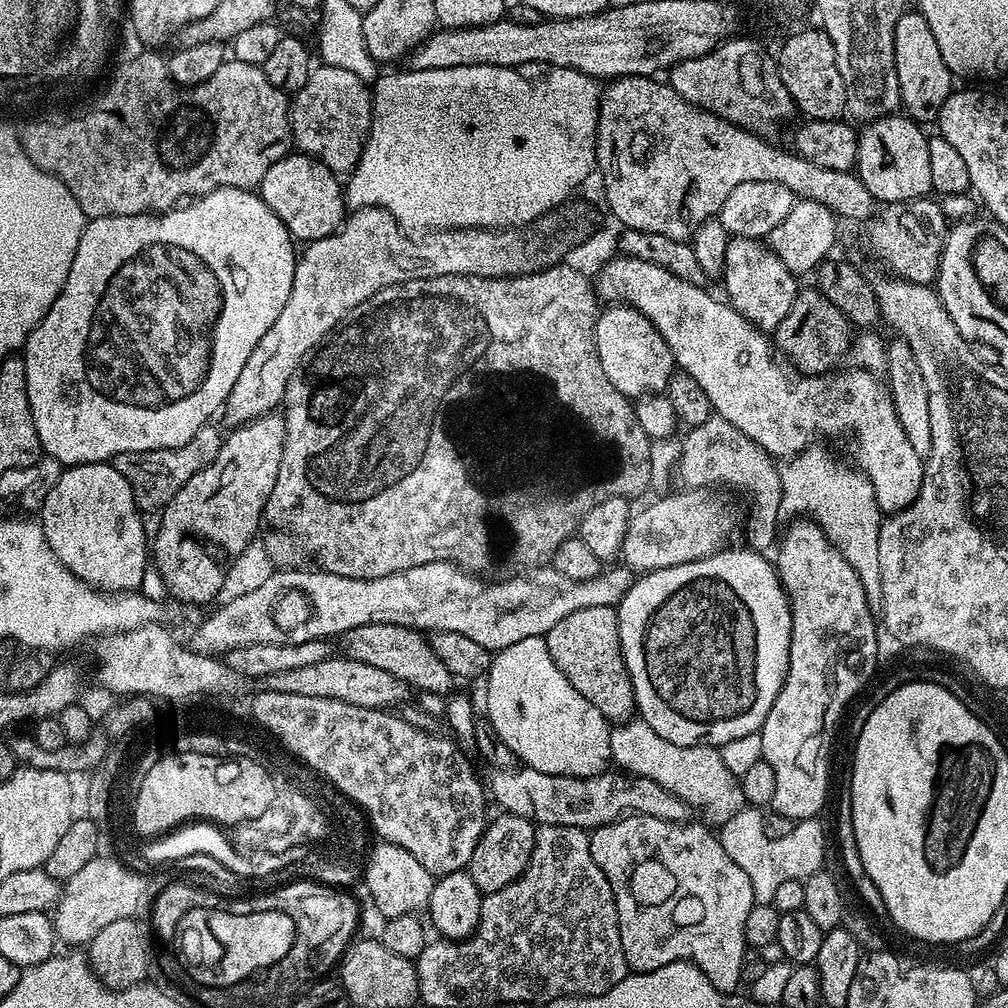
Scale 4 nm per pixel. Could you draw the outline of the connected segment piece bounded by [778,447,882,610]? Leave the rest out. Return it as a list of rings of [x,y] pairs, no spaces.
[[[808,447],[781,463],[778,468],[780,511],[788,518],[810,517],[824,531],[842,558],[854,566],[868,604],[876,610],[882,605],[882,578],[878,574],[878,534],[882,513],[863,471],[855,467],[835,468],[835,464],[836,460],[830,453]]]

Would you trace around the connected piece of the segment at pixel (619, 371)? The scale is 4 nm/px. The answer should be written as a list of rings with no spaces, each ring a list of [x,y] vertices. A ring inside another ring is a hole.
[[[619,302],[599,313],[596,318],[596,349],[602,371],[623,396],[639,398],[655,396],[668,391],[668,383],[674,371],[674,361],[666,338],[658,334],[654,322],[636,308]]]

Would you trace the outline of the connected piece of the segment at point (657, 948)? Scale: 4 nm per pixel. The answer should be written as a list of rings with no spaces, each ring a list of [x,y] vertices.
[[[623,816],[589,835],[590,854],[594,862],[598,862],[598,870],[606,874],[606,882],[610,882],[618,910],[622,950],[633,973],[653,972],[667,964],[687,960],[702,970],[717,990],[732,994],[742,984],[746,918],[756,899],[750,878],[746,878],[742,866],[722,850],[719,835],[711,827],[696,823],[675,824],[649,816]]]

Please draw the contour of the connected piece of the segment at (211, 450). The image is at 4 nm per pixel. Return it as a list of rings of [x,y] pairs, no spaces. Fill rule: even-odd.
[[[206,426],[177,448],[163,448],[162,450],[150,450],[149,452],[123,452],[114,457],[114,463],[118,474],[130,482],[130,490],[134,494],[134,502],[141,513],[159,513],[198,474],[198,470],[206,470],[214,458],[218,458],[218,450],[224,445],[224,436],[213,426]]]

